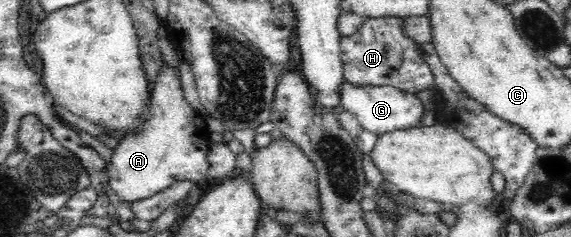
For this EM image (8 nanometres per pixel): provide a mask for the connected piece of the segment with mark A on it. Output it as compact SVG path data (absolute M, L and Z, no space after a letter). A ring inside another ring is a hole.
M164 62L157 80L154 81L151 90L151 114L148 116L148 124L139 135L132 135L119 142L114 148L108 171L108 188L110 192L118 196L118 201L134 203L155 196L158 191L168 188L176 180L190 180L194 184L202 185L208 177L208 153L210 150L210 130L204 122L204 118L197 110L193 110L184 98L184 92L180 82L180 72Z

